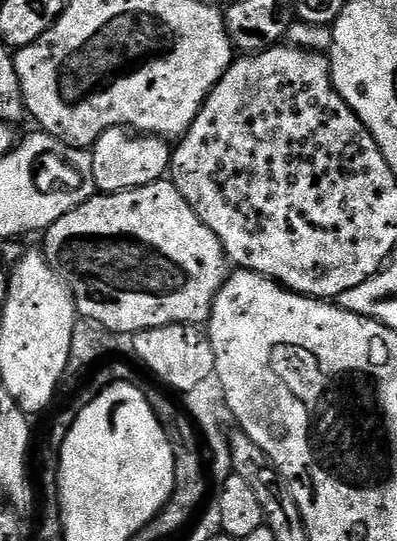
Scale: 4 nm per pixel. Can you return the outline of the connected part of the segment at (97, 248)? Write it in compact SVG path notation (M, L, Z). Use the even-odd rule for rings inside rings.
M169 179L153 181L144 187L125 189L123 193L90 197L83 205L78 205L72 211L68 211L68 215L56 219L56 223L52 223L50 228L45 230L44 237L46 237L46 249L44 248L46 262L58 272L59 279L70 288L70 293L74 296L75 310L81 316L104 323L104 327L117 333L133 335L152 327L164 327L165 325L201 326L203 323L209 322L210 309L214 305L220 287L226 282L228 276L228 268L226 269L228 258L220 239L216 239L216 235L212 235L212 231L208 231L208 227L204 227L204 223L198 218L196 211L192 211L192 207L188 207L184 195L180 195L180 191L176 191L174 182Z

